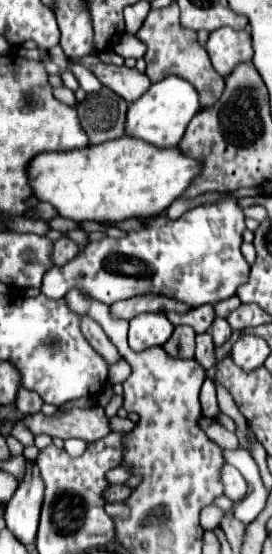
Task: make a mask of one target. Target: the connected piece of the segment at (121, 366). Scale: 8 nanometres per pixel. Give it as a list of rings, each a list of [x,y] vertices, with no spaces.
[[[118,360],[118,364],[112,364],[110,366],[108,382],[110,384],[122,384],[128,376],[130,376],[130,364],[126,360]]]

